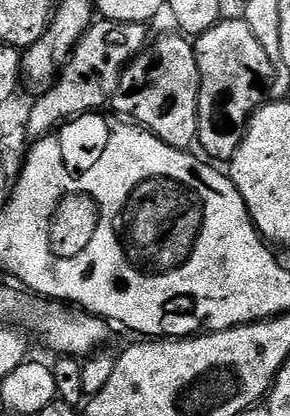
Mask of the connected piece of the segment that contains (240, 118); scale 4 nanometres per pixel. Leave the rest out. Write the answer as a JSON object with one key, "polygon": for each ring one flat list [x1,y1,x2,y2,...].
{"polygon":[[224,17,209,32,198,35,193,42,197,68,201,76,199,93,199,141,208,159,230,160,237,152,247,126,256,110,265,102,265,82,274,79,273,64,265,56,265,48,257,44,250,21]]}

